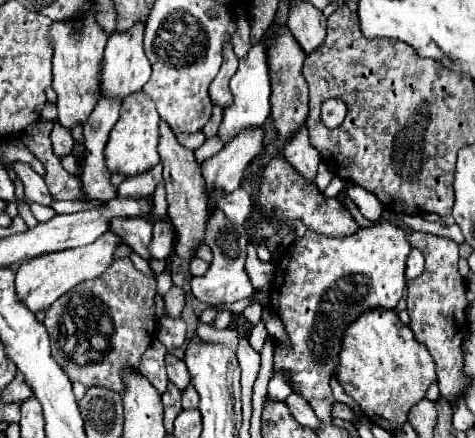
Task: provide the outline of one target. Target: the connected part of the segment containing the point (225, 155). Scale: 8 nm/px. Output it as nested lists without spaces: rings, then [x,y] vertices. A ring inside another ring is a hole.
[[[255,127],[255,131],[243,131],[239,139],[233,139],[217,155],[205,159],[201,169],[207,191],[211,193],[215,187],[223,189],[225,193],[235,191],[241,185],[249,163],[263,153],[263,137],[263,127]]]

